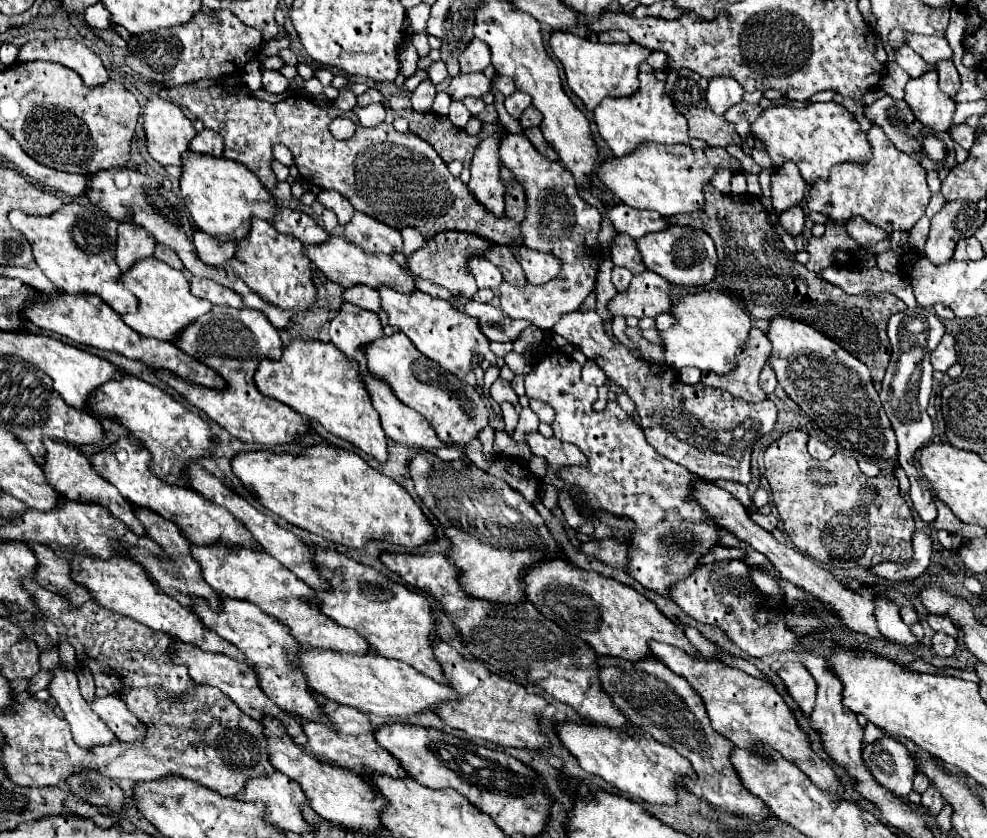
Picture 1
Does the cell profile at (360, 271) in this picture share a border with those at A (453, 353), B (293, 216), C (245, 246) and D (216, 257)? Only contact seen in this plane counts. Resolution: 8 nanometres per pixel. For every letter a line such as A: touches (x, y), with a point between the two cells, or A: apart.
A: touches (395, 290)
B: touches (317, 244)
C: touches (307, 256)
D: apart

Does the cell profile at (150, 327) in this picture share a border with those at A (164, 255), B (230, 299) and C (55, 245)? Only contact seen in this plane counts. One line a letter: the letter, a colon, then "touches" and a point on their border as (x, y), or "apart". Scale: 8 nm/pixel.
A: touches (167, 264)
B: touches (195, 295)
C: touches (129, 292)

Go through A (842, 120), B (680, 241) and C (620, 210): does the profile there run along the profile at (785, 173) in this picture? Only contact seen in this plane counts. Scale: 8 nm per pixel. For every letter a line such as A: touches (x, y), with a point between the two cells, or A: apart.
A: touches (797, 168)
B: apart
C: apart

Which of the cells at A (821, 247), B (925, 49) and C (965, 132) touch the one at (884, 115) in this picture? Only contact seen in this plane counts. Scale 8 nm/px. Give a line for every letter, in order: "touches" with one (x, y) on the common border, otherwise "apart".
A: touches (898, 148)
B: apart
C: touches (951, 137)

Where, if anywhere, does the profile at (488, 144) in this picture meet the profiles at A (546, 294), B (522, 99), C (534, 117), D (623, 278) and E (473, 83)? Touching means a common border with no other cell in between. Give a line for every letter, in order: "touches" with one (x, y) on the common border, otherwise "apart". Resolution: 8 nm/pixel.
A: touches (498, 150)
B: apart
C: apart
D: apart
E: apart

